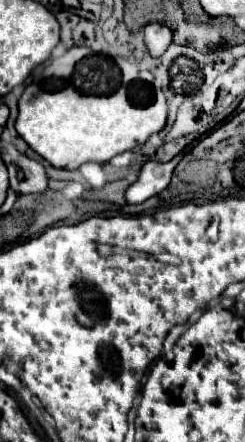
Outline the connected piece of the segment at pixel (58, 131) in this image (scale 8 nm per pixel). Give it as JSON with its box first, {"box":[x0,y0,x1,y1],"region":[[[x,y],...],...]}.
{"box":[17,47,167,169],"region":[[[71,47],[63,57],[51,59],[43,69],[33,73],[33,81],[19,99],[17,133],[25,143],[57,169],[79,169],[83,163],[107,163],[111,157],[143,145],[149,135],[159,133],[167,123],[167,101],[153,87],[153,75],[141,71],[125,59],[93,53],[89,47]]]}

